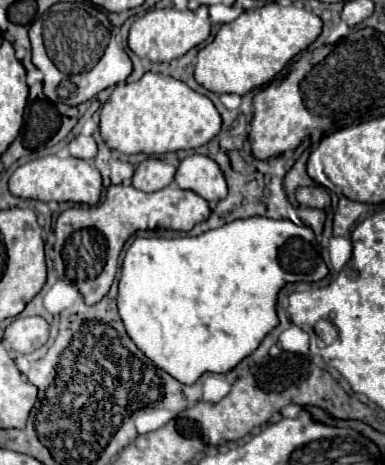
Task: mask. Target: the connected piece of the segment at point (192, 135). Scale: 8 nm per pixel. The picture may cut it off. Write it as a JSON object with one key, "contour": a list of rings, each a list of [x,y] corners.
{"contour":[[[152,71],[144,73],[140,81],[116,85],[110,99],[100,109],[100,133],[108,147],[120,153],[160,157],[168,151],[194,149],[214,139],[220,127],[222,117],[206,95],[196,93],[174,77]]]}

